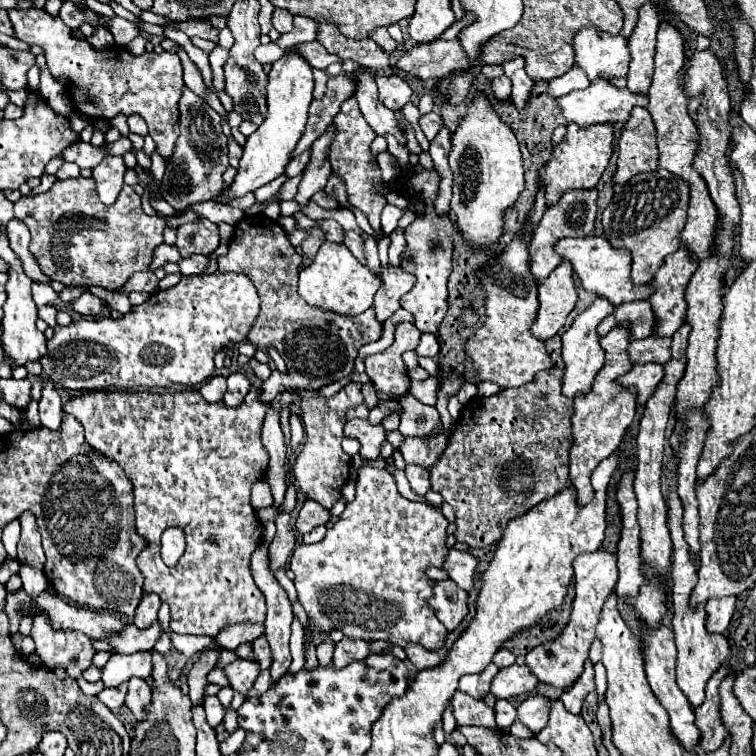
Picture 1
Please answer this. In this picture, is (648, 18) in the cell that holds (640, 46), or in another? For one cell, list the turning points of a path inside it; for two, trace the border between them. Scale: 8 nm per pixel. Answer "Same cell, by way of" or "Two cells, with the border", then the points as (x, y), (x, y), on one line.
Same cell, by way of (648, 28)

